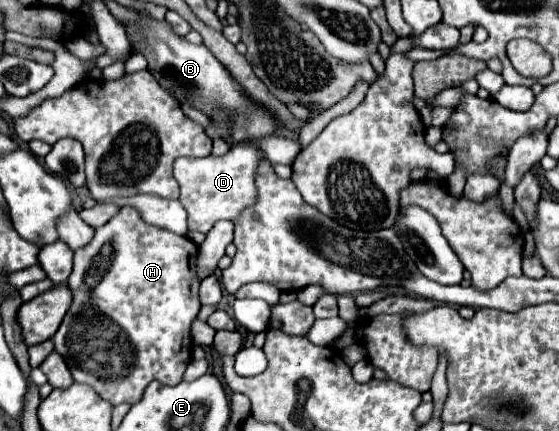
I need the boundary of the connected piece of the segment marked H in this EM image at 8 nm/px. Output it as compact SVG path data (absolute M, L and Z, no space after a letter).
M122 207L116 213L116 217L112 217L106 225L102 225L100 229L96 229L96 235L94 235L92 243L86 245L84 249L78 249L74 253L74 271L68 277L68 287L74 293L74 303L72 303L70 311L66 313L60 329L52 337L56 351L68 363L68 367L70 367L72 377L74 377L76 383L90 385L102 399L110 401L112 405L120 405L120 403L134 405L134 403L138 403L140 397L142 397L142 393L144 393L144 389L148 387L148 383L156 381L156 379L160 383L164 383L164 385L178 385L180 383L182 373L186 371L186 367L188 367L188 363L192 359L192 347L194 347L194 343L192 343L192 337L190 337L190 325L192 325L192 321L196 319L196 315L200 311L198 279L196 279L196 265L194 265L196 253L198 253L198 245L194 241L190 241L188 237L176 235L176 233L170 233L166 229L158 229L154 225L144 223L142 217L140 217L140 213L134 207Z

